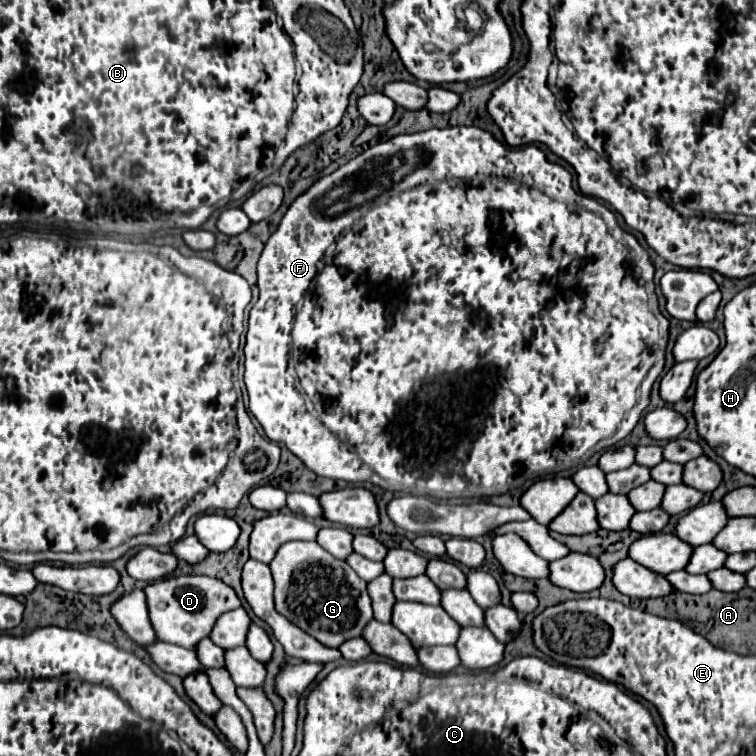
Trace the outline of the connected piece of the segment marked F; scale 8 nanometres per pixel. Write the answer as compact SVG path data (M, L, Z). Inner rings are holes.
M452 126L378 142L330 176L312 184L292 202L258 260L260 296L248 320L244 382L250 396L248 408L264 428L264 434L272 442L284 444L318 476L346 482L372 482L390 492L444 500L486 498L522 488L534 480L578 466L582 456L594 448L600 452L626 438L650 402L652 384L662 374L668 320L658 314L656 300L650 300L656 296L652 282L654 266L646 250L632 234L620 230L614 214L606 206L590 196L578 194L570 182L572 176L560 164L548 162L536 146L512 150L486 130ZM362 170L370 170L370 188L376 188L366 202L352 198L360 190L352 174ZM634 266L646 284L636 276ZM384 286L390 286L388 292L380 290Z

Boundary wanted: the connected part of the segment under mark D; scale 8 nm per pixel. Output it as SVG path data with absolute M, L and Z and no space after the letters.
M168 576L162 580L156 580L154 584L148 584L144 588L146 594L146 604L148 604L148 614L150 614L150 624L156 632L156 638L168 644L184 646L188 650L196 648L196 642L200 638L208 636L208 630L212 630L212 622L222 612L234 610L240 606L238 596L234 590L210 576Z

